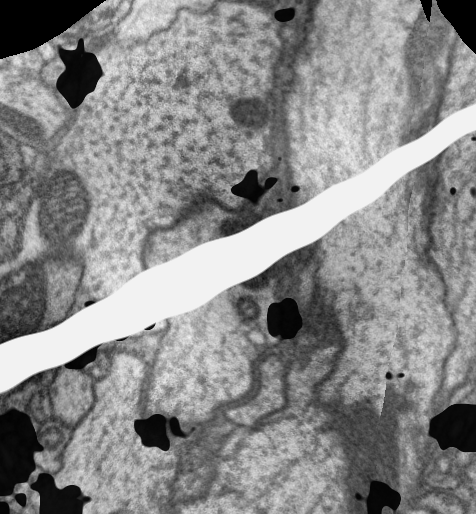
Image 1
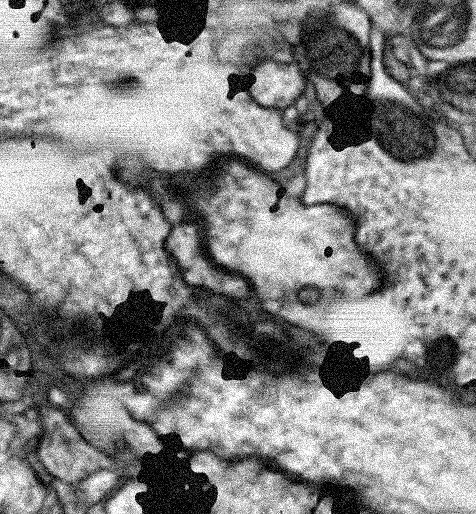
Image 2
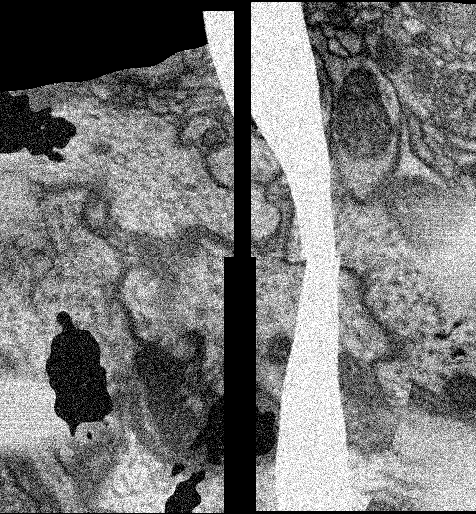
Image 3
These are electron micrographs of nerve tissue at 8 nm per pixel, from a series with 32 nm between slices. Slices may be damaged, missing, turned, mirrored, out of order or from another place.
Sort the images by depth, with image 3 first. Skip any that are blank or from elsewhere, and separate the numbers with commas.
3, 2, 1

